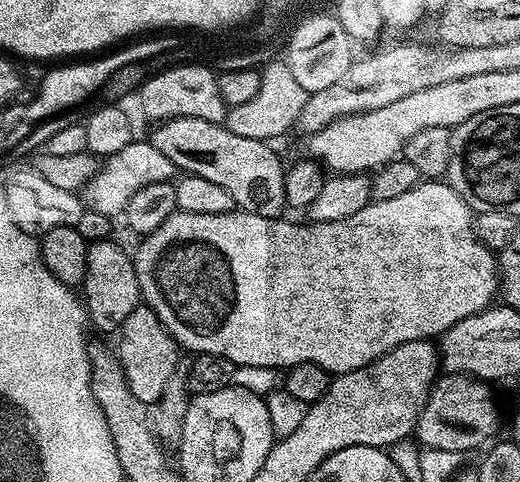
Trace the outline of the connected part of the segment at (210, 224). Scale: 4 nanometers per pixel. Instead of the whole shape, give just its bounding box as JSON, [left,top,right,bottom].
[133,181,500,376]

